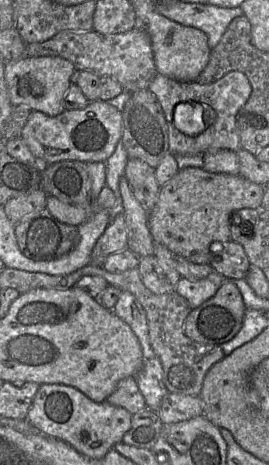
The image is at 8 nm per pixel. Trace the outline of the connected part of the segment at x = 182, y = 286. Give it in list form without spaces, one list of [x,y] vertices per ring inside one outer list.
[[[215,271],[201,280],[191,281],[181,278],[176,287],[176,292],[186,299],[193,310],[212,298],[224,281],[225,278]]]

